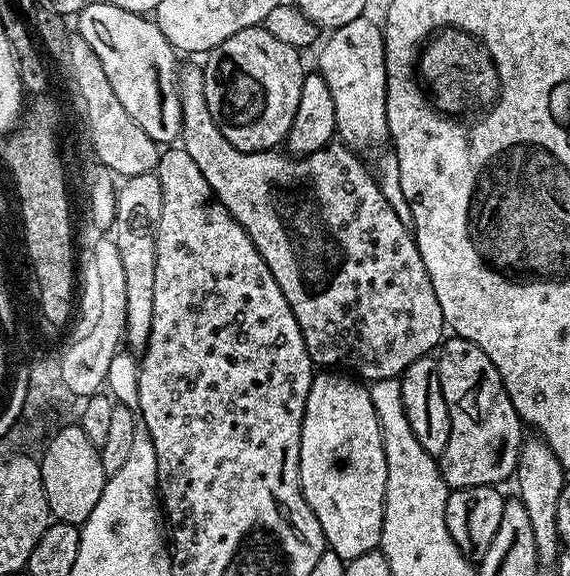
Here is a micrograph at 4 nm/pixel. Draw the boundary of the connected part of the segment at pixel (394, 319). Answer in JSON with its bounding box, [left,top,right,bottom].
[178,63,444,382]

